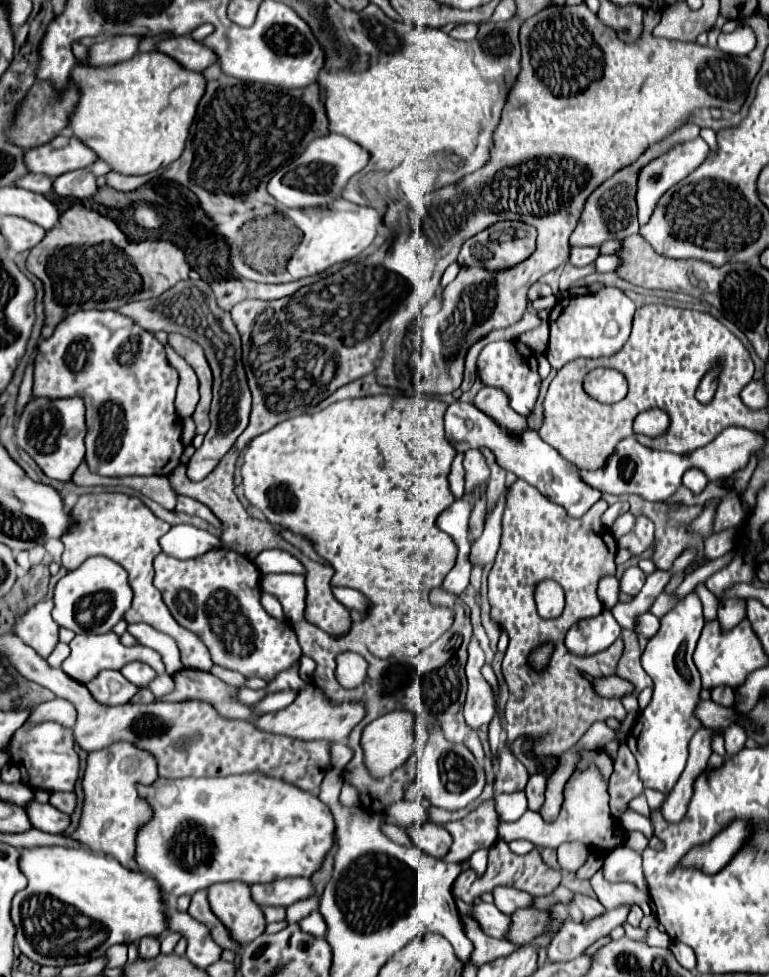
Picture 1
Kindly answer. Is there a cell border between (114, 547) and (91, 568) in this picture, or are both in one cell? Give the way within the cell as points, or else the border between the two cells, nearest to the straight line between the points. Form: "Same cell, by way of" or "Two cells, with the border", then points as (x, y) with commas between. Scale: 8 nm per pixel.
Two cells, with the border (64, 571), (77, 569), (86, 559), (95, 556), (104, 556), (115, 561), (128, 574), (128, 583), (133, 591), (131, 606)

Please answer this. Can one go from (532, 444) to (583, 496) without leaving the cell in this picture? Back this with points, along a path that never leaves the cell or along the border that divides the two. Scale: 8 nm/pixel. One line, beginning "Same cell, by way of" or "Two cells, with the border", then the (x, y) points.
Same cell, by way of (585, 493)

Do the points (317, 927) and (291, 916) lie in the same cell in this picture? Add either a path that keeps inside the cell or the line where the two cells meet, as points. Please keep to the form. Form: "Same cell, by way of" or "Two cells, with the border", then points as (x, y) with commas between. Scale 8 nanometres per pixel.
Two cells, with the border (299, 923), (302, 919), (308, 917), (308, 915), (310, 915), (312, 911), (318, 909)

